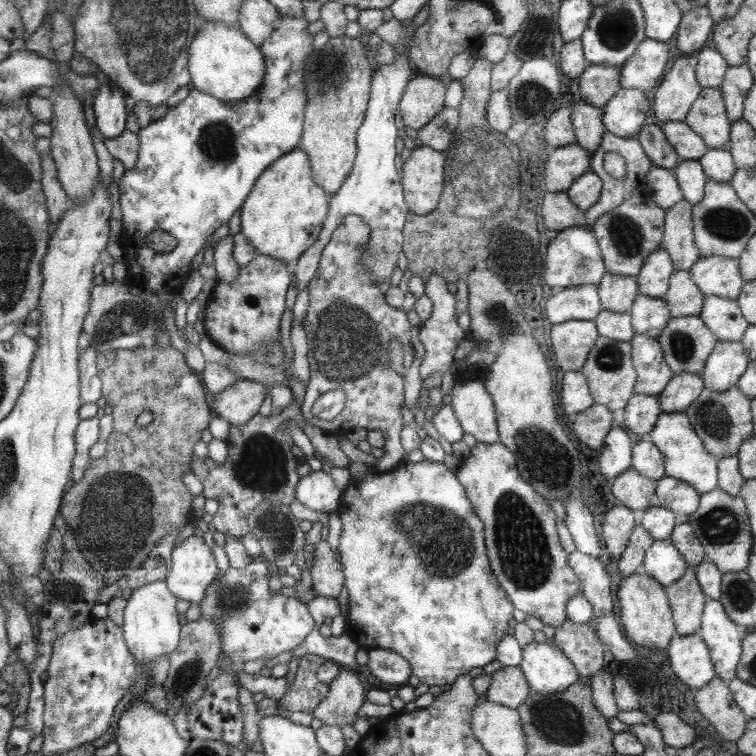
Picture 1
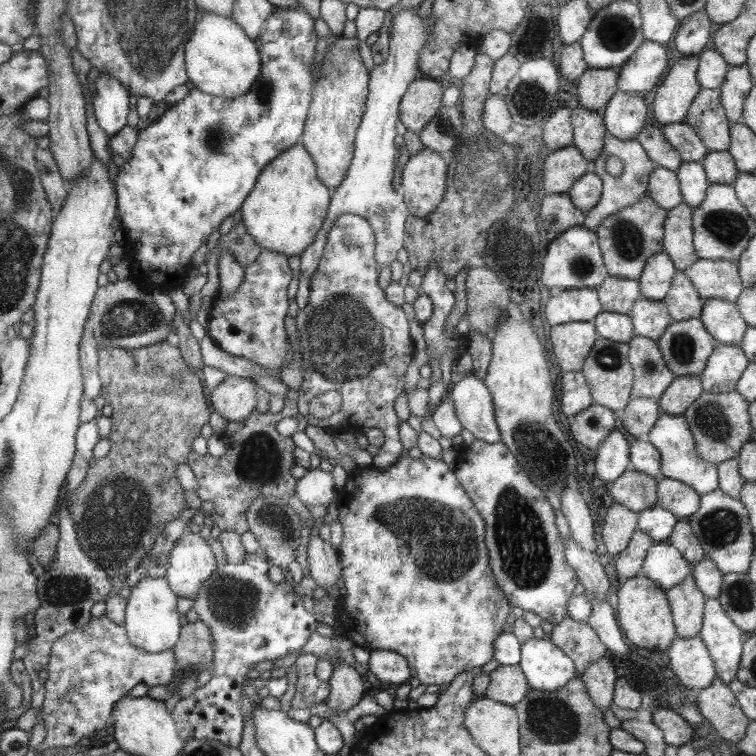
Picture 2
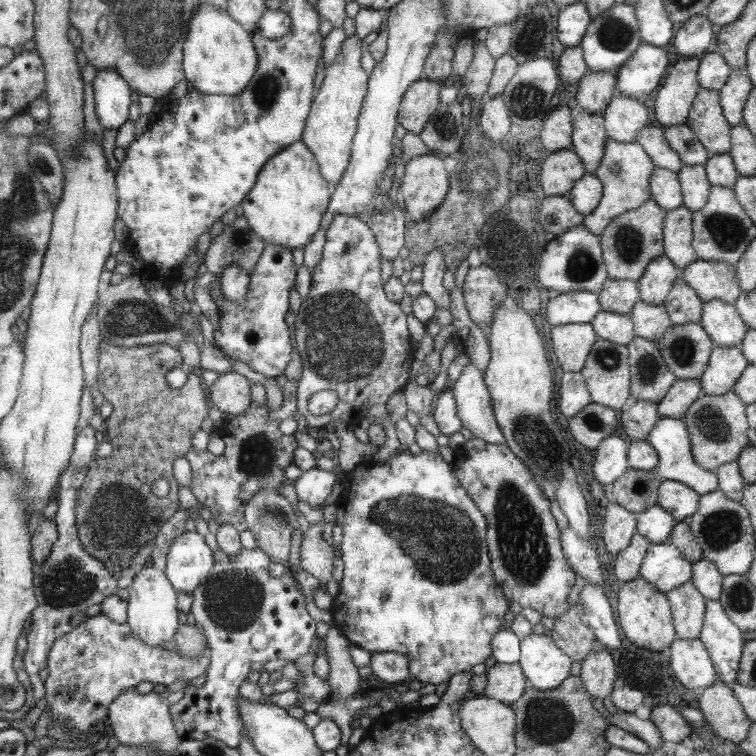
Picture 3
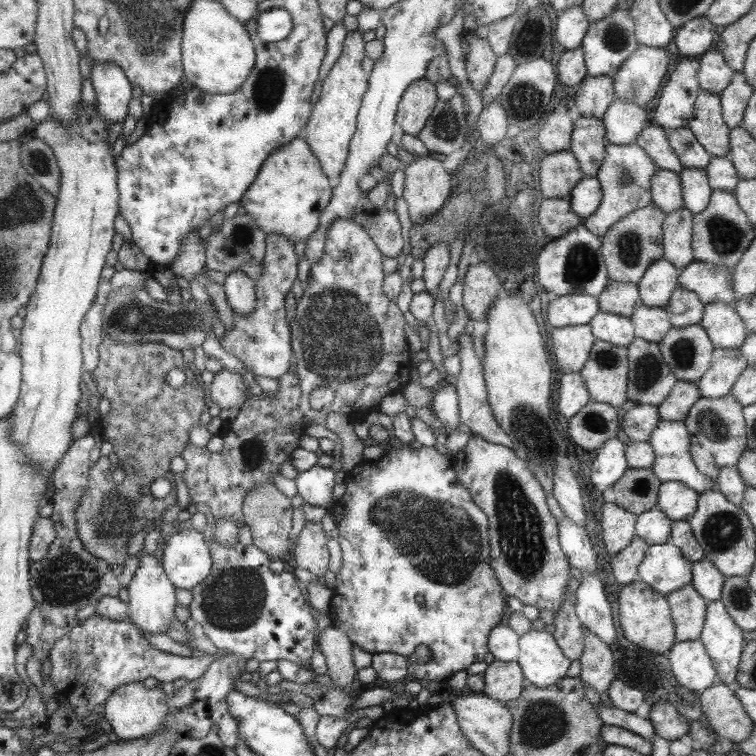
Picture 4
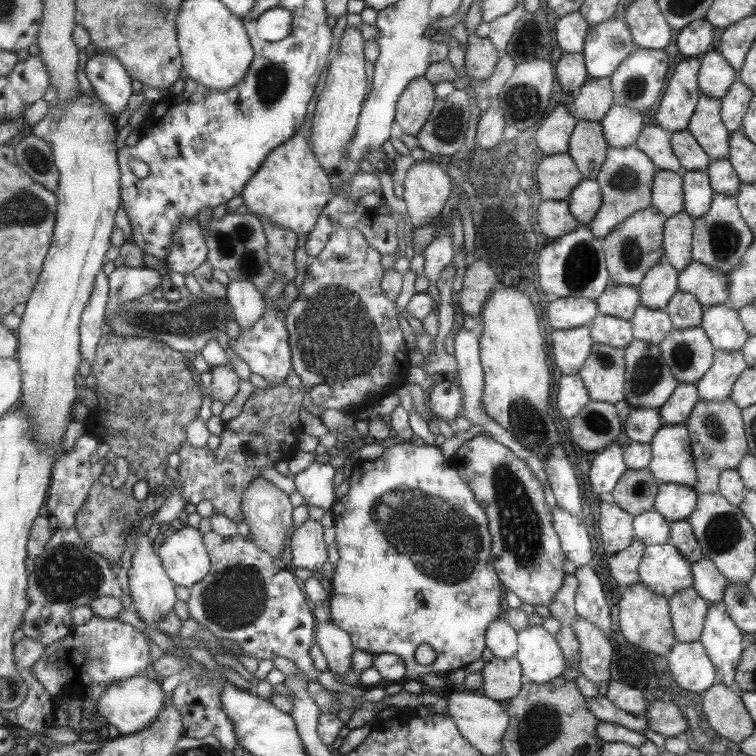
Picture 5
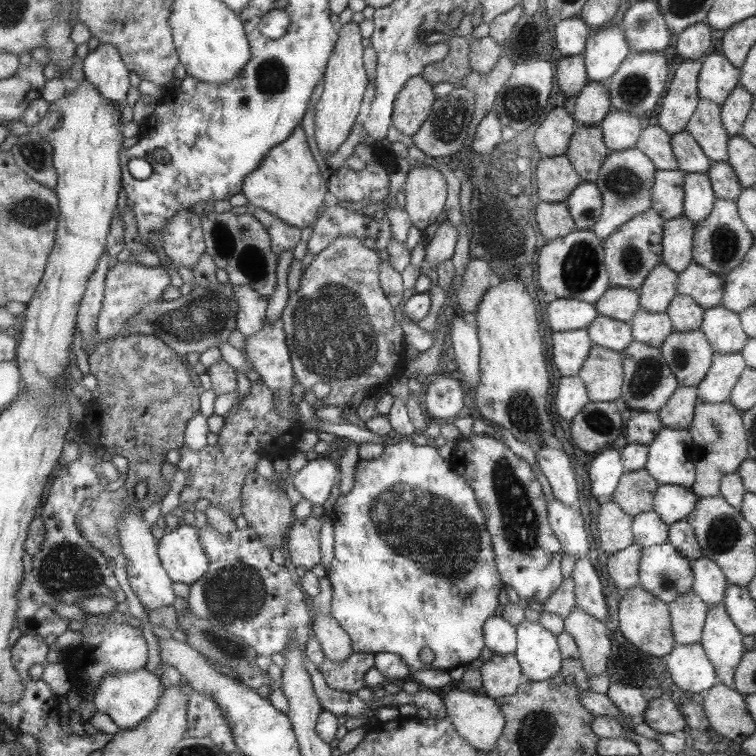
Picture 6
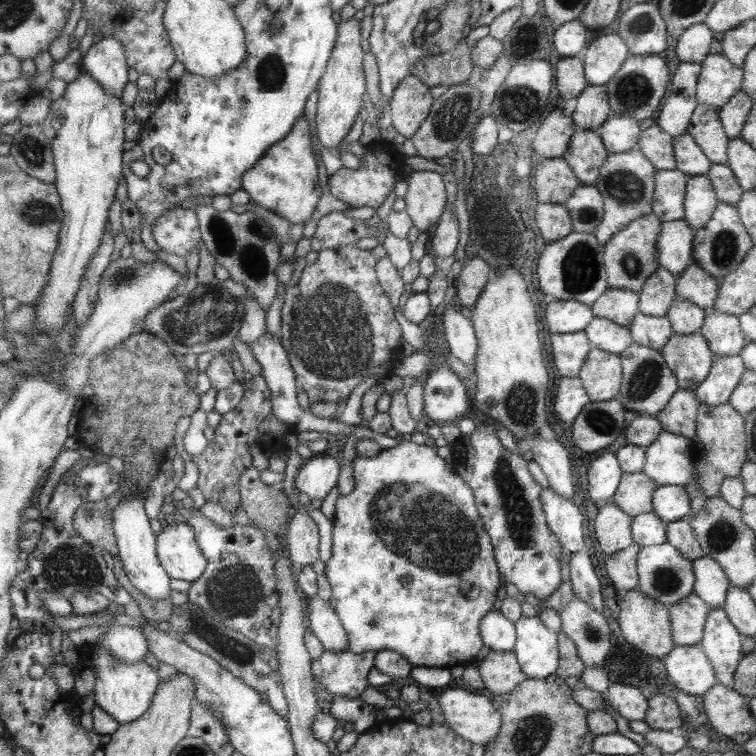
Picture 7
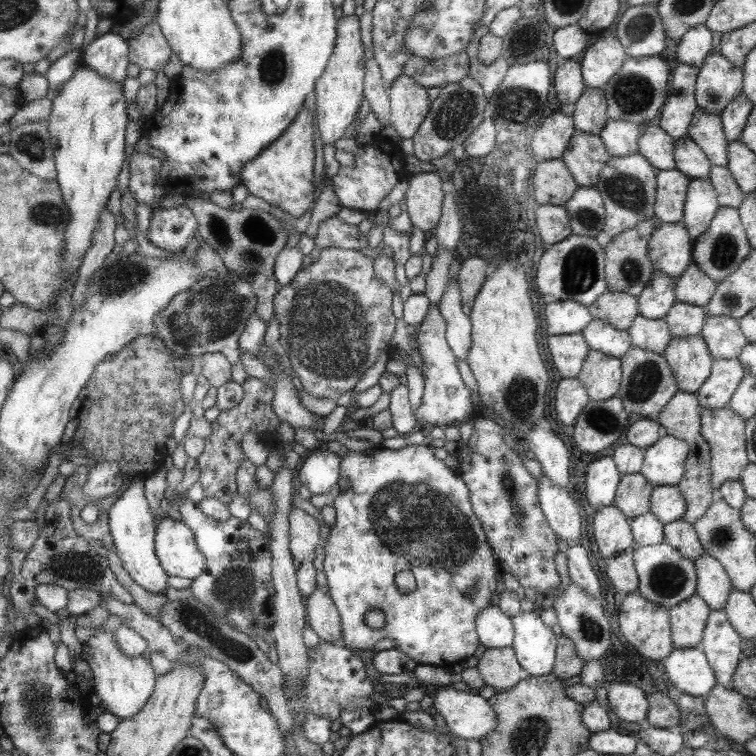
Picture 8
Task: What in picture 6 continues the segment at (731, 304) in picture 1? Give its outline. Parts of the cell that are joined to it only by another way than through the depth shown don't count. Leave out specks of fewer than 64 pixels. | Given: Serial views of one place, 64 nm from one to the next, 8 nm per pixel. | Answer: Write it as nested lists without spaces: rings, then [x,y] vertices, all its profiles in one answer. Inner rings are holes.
[[[722,304],[705,309],[704,324],[700,329],[720,354],[741,353],[748,344],[749,335],[742,326],[740,314]]]

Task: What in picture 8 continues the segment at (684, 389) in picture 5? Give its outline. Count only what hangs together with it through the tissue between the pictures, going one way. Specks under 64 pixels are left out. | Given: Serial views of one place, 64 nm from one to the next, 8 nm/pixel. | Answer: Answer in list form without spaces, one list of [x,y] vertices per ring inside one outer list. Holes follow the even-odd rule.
[[[680,390],[669,405],[661,411],[660,415],[656,416],[657,421],[662,423],[668,436],[684,439],[692,448],[692,456],[685,464],[685,476],[677,484],[681,487],[682,494],[685,495],[685,501],[688,503],[688,509],[683,520],[689,523],[701,521],[708,513],[709,507],[713,505],[714,500],[717,499],[717,491],[713,488],[712,455],[710,454],[709,444],[701,430],[701,410],[700,400],[696,394]]]

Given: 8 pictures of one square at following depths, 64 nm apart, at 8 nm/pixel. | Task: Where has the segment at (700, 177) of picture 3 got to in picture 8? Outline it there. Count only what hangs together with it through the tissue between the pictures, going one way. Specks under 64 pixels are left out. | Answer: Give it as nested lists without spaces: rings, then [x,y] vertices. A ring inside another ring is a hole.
[[[708,178],[689,181],[684,220],[690,226],[690,238],[694,242],[710,228],[719,208],[716,187]]]

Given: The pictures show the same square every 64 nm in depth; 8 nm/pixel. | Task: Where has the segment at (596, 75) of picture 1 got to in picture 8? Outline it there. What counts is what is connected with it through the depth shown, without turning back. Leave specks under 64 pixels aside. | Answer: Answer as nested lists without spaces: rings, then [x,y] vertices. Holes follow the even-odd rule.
[[[585,87],[585,92],[576,101],[572,118],[577,120],[579,131],[601,134],[609,122],[609,105],[605,97],[605,90],[599,88]]]

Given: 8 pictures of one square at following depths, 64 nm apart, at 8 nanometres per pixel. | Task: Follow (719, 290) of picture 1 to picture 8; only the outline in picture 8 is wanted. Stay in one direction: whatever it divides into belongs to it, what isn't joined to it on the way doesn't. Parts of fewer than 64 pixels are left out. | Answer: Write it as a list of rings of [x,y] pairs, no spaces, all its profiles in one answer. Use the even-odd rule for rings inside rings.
[[[691,264],[681,277],[676,278],[677,303],[687,302],[705,307],[717,292],[719,281],[710,278],[698,265]]]

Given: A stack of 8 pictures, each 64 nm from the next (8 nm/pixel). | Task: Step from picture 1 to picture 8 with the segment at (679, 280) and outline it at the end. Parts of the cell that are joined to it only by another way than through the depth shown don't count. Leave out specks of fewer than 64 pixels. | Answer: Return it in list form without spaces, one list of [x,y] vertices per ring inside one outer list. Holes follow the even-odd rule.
[[[681,302],[676,303],[664,319],[673,337],[696,337],[708,320],[708,311],[705,307]]]

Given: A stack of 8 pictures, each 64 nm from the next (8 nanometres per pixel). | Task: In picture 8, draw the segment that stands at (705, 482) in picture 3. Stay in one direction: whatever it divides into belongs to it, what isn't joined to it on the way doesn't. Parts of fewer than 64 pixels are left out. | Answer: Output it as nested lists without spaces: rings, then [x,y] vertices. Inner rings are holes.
[[[664,435],[656,445],[645,449],[640,473],[654,486],[676,486],[685,476],[686,461],[692,456],[684,439]]]

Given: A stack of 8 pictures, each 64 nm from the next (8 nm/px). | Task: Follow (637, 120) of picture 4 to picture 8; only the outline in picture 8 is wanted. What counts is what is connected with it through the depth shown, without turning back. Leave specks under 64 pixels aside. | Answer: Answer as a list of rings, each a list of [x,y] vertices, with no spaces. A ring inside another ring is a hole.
[[[609,119],[601,130],[600,137],[606,150],[614,157],[638,153],[640,149],[640,128],[633,122]]]

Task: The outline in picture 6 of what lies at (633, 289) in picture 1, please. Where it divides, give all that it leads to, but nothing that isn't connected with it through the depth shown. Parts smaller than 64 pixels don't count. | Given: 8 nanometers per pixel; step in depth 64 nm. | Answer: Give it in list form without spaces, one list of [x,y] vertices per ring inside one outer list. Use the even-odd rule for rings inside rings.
[[[611,286],[604,296],[595,302],[595,306],[600,312],[598,315],[615,318],[629,324],[636,311],[642,308],[639,291],[614,286]]]

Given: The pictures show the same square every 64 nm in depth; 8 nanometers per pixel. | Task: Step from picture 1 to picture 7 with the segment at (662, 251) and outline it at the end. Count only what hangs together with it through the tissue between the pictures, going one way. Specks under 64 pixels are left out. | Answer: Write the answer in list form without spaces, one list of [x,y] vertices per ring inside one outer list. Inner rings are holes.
[[[660,266],[640,292],[640,312],[652,317],[666,316],[677,297],[677,277]]]

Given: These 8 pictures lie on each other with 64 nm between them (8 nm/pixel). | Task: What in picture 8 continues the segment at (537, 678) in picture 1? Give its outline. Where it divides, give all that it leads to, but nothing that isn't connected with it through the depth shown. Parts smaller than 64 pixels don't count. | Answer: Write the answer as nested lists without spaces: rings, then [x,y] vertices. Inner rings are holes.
[[[538,608],[530,612],[520,611],[516,616],[512,616],[511,621],[515,632],[511,647],[516,651],[518,662],[525,667],[529,675],[542,676],[550,673],[556,657],[556,634],[540,620]]]

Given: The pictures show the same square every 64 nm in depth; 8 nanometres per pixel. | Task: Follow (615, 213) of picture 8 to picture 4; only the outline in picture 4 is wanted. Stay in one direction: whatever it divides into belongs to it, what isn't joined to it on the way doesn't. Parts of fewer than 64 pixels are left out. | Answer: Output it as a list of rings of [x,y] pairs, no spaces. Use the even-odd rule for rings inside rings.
[[[608,143],[608,152],[601,171],[596,176],[602,182],[603,200],[593,216],[588,217],[582,224],[589,227],[595,235],[603,237],[622,218],[629,216],[635,210],[644,208],[653,202],[652,180],[658,166],[646,151],[636,143],[615,145]]]

